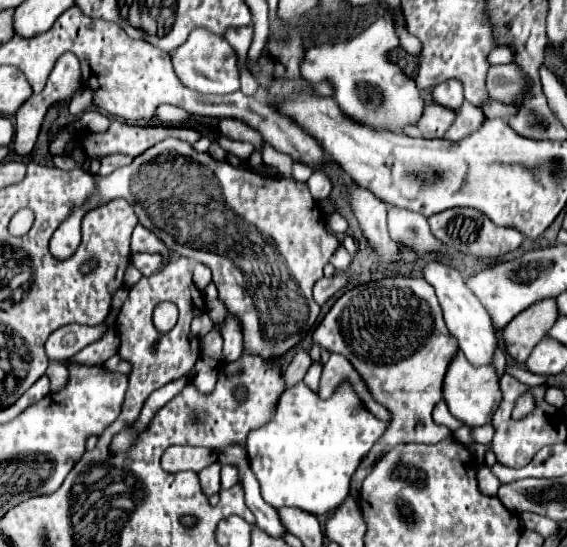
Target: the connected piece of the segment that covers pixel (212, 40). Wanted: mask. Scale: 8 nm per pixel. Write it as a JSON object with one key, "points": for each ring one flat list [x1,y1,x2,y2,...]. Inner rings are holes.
{"points":[[193,30,187,42,171,52,171,60,177,78,185,88,197,90,201,94,229,94,239,90,237,58,225,38,217,38,217,34,209,34,207,30]]}

